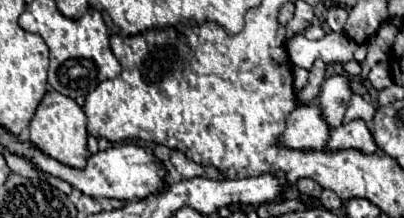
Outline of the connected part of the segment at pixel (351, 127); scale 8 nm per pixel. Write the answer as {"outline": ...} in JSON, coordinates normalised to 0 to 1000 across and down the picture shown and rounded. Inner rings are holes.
{"outline":[[[871,550],[837,587],[817,596],[817,651],[807,651],[802,688],[891,688],[901,706],[931,706],[936,679],[911,578],[896,550]]]}

